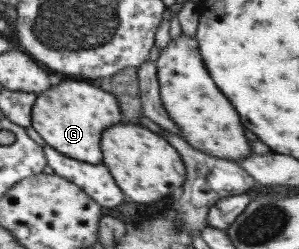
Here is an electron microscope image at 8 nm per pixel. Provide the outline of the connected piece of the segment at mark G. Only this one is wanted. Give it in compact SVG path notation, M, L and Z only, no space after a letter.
M70 78L59 85L48 87L44 93L37 94L33 106L30 109L30 126L39 134L43 141L55 151L85 163L99 163L101 151L99 151L99 135L105 127L115 125L121 121L120 109L115 96L108 91L95 87L87 80Z

